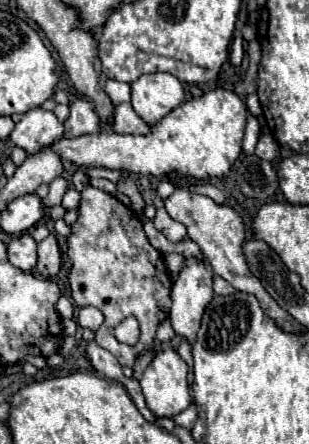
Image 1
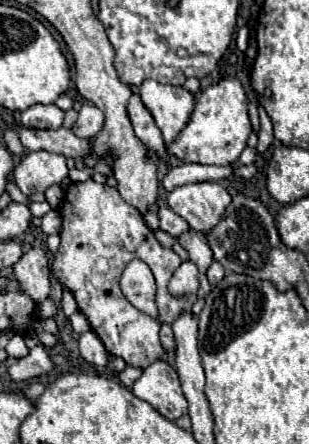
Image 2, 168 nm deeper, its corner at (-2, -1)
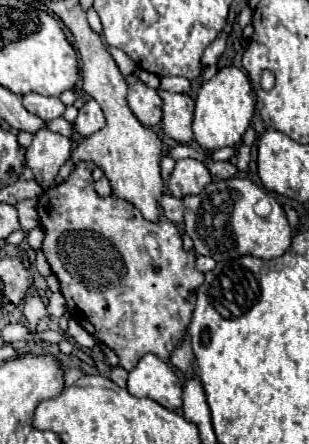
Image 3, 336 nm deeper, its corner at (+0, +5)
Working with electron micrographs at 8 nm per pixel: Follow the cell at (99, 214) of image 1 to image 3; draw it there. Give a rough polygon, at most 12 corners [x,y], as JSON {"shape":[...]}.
{"shape":[[39,196],[71,318],[133,370],[169,364],[203,272],[173,222],[97,196]]}

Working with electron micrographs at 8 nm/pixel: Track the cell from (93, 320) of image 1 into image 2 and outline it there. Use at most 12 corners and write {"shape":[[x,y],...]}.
{"shape":[[75,312],[69,322],[77,334],[91,330],[85,314]]}

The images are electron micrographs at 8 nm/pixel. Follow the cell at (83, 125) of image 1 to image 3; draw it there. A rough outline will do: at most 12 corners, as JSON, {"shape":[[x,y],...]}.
{"shape":[[85,102],[75,124],[81,136],[91,136],[105,126],[101,106]]}

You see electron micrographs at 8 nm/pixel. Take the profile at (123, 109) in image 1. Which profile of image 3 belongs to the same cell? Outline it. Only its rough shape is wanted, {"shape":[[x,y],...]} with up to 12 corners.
{"shape":[[127,76],[129,108],[143,126],[161,120],[163,100],[141,82]]}

